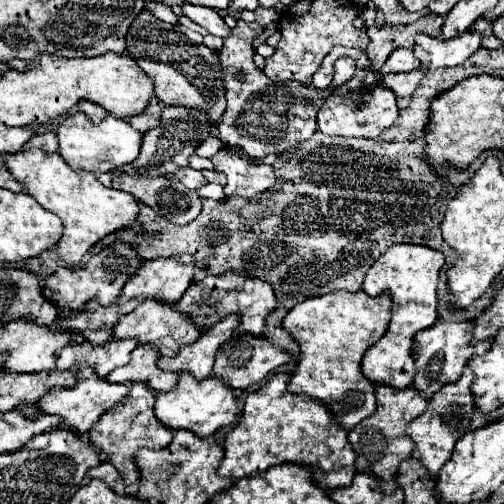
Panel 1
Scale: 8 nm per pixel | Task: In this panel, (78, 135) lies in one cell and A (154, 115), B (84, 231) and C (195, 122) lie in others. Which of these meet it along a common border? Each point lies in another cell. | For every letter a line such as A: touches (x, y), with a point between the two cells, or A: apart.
A: touches (131, 125)
B: touches (72, 166)
C: touches (138, 154)

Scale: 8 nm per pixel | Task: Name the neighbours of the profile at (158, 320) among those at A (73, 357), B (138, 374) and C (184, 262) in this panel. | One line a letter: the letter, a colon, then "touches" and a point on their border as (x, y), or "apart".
A: touches (128, 339)
B: touches (152, 348)
C: touches (158, 302)

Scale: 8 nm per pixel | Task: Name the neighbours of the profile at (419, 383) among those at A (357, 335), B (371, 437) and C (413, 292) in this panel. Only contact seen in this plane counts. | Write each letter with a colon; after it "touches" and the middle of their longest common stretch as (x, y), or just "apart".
A: apart
B: touches (418, 392)
C: touches (412, 348)

